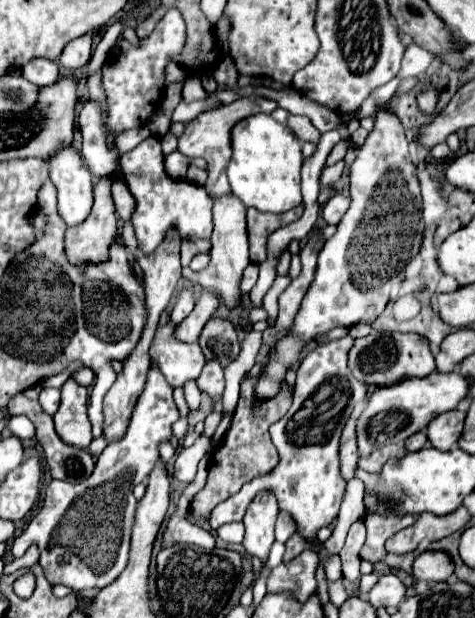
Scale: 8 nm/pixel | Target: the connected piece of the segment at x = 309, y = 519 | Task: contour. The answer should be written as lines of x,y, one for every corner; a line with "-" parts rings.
351,337
327,341
309,351
299,363
291,409
275,423
275,427
281,427
275,429
275,445
281,457
277,467
245,483
237,495
219,503
209,517
211,529
219,529
231,521
241,521
247,505
261,489
271,489
275,493
279,509
293,515
297,533
305,539
313,539
321,527
329,527
337,519
345,495
345,481
339,475
339,437
343,423
367,393
367,385
359,383
347,369
347,351
351,347

